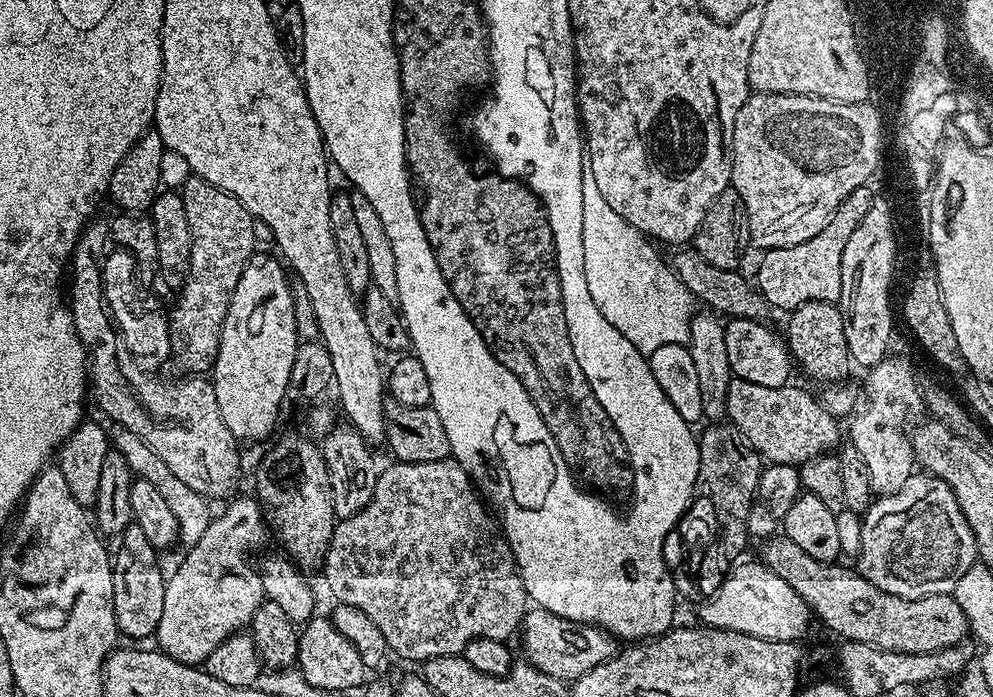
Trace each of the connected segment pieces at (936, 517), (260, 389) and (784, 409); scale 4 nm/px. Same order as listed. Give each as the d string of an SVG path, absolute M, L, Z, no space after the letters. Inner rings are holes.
M913 474L902 490L873 499L862 519L864 525L858 571L874 586L878 586L878 590L891 596L917 600L930 594L951 593L958 578L962 578L962 574L977 563L976 539L958 506L958 498L954 498L950 486L936 476Z
M252 255L248 259L248 265L242 270L242 278L234 290L234 298L222 326L218 358L210 373L214 394L218 398L218 410L222 410L222 422L226 422L226 430L230 430L230 434L240 442L264 440L275 430L280 407L284 404L284 395L288 396L290 392L291 366L294 365L298 345L289 275L287 277L284 274L285 269L275 255L260 255Z
M733 378L728 387L726 416L731 427L768 464L799 466L810 458L831 453L841 443L837 417L831 416L817 397L815 400L806 389L795 388L794 384L771 388L746 382L746 378Z

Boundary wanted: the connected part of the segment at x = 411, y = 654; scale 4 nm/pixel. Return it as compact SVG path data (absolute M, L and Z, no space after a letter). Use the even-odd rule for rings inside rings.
M451 458L438 462L392 462L389 468L381 467L369 504L352 517L341 519L336 529L332 531L328 553L324 555L323 572L324 580L332 591L333 601L354 606L362 610L362 614L367 614L378 626L378 630L382 630L382 638L386 638L389 653L396 655L397 652L404 660L423 662L439 656L458 656L463 653L467 644L474 642L474 638L511 641L511 636L513 639L519 633L520 626L524 623L524 613L530 607L528 592L524 588L520 568L516 565L508 539L504 537L499 523L486 507L485 501L474 487L472 479L466 474L466 470L458 461Z

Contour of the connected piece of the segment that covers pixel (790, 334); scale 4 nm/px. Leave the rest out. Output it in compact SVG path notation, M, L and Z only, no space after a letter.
M806 302L791 309L786 331L788 351L797 365L804 367L808 376L823 382L844 382L848 371L854 368L852 355L846 346L846 326L836 304L830 302Z

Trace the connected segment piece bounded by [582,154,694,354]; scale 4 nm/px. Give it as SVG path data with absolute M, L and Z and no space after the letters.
M586 154L582 158L582 254L586 286L606 322L645 354L667 344L687 345L694 315L694 297L682 286L671 263L660 257L659 250L602 198Z

